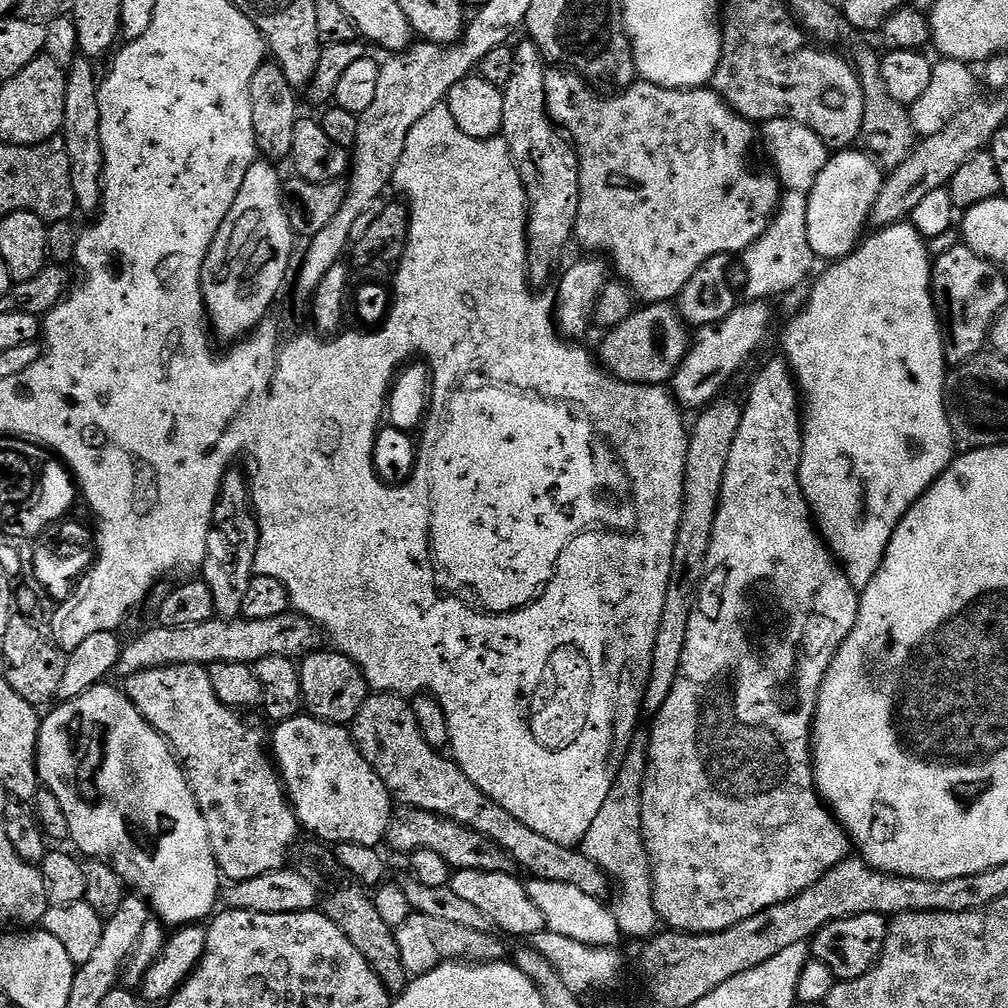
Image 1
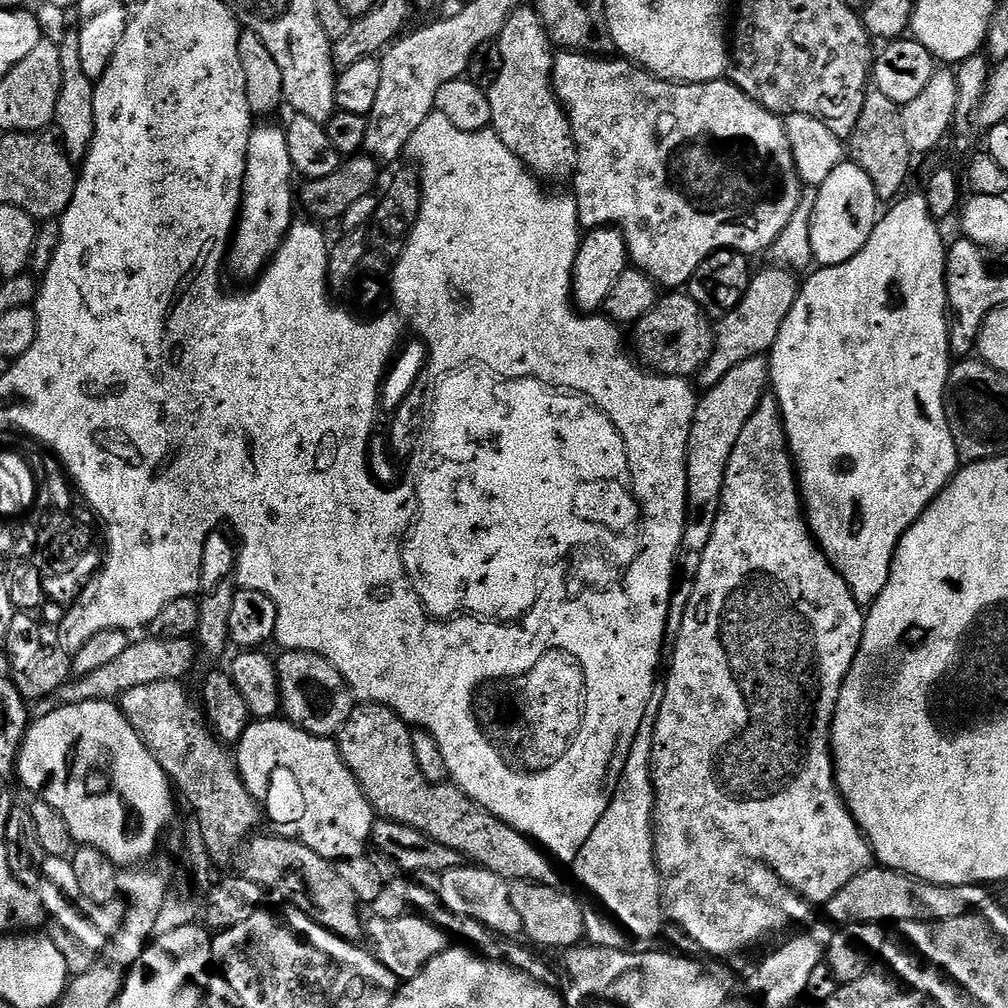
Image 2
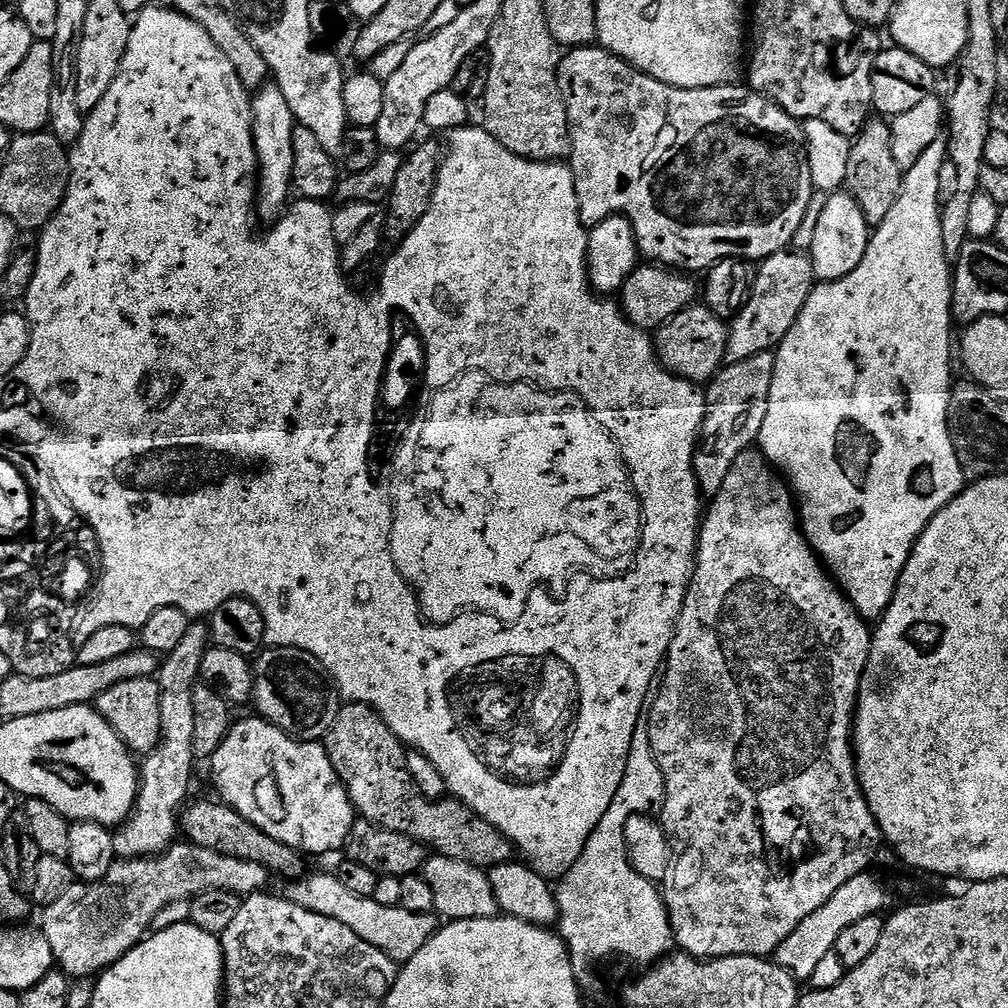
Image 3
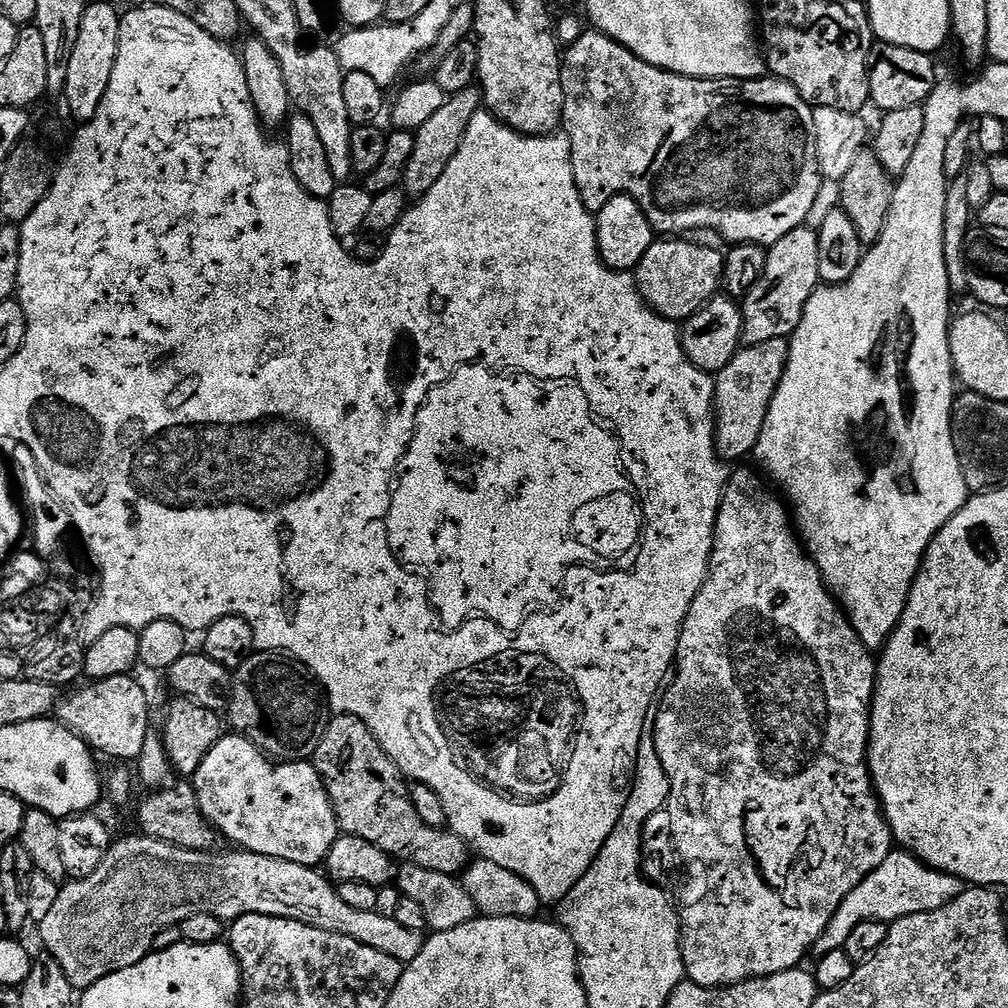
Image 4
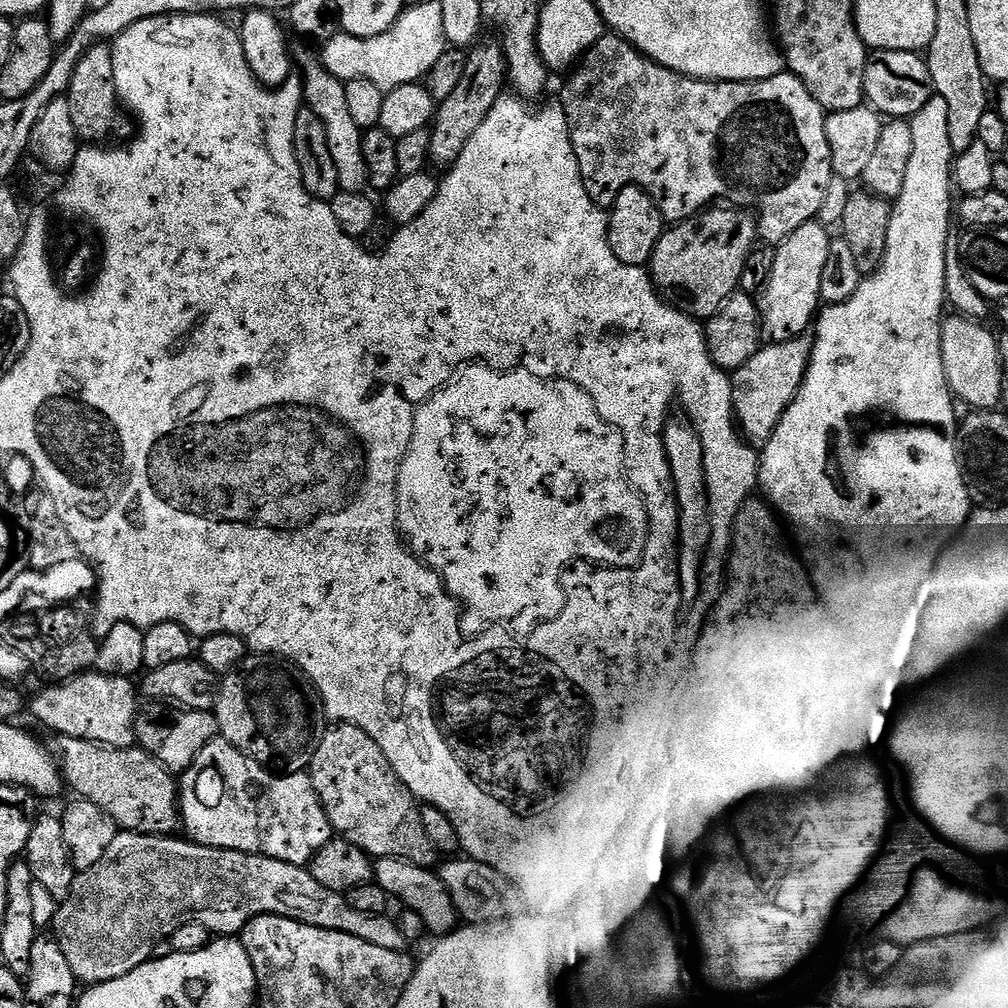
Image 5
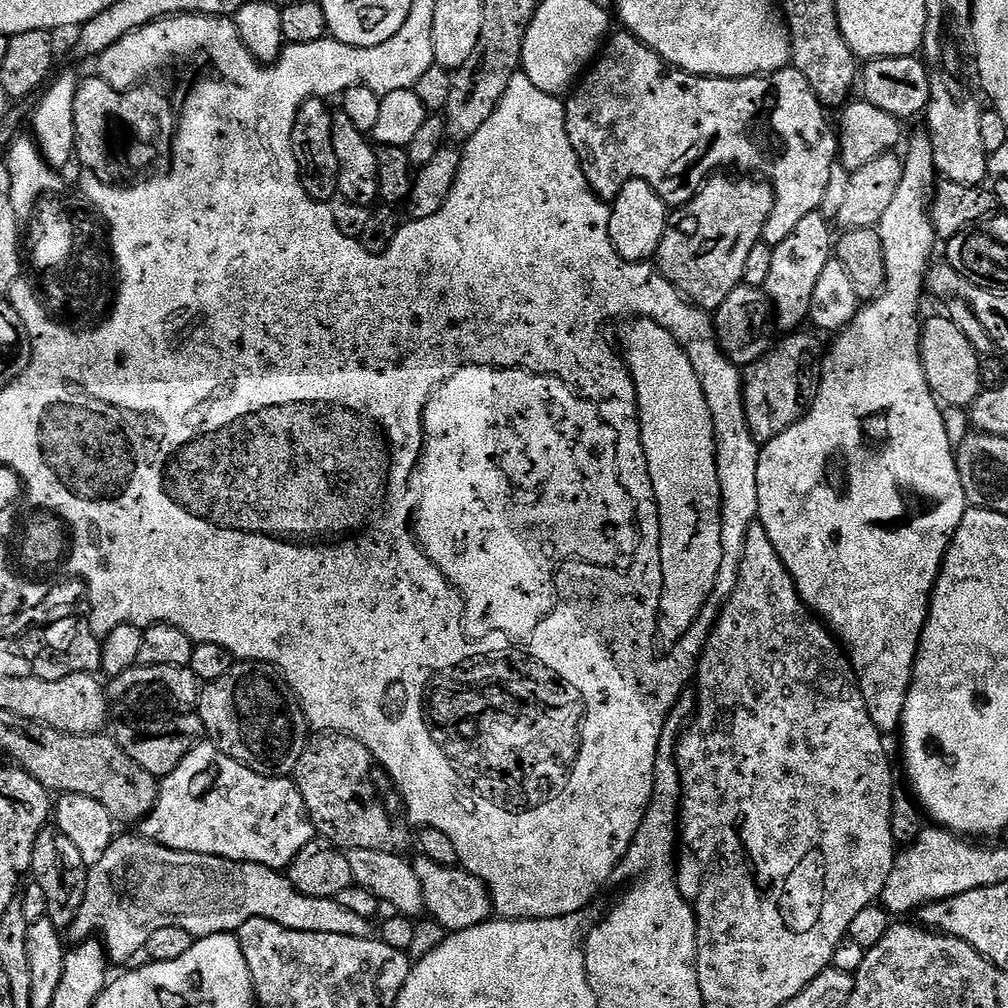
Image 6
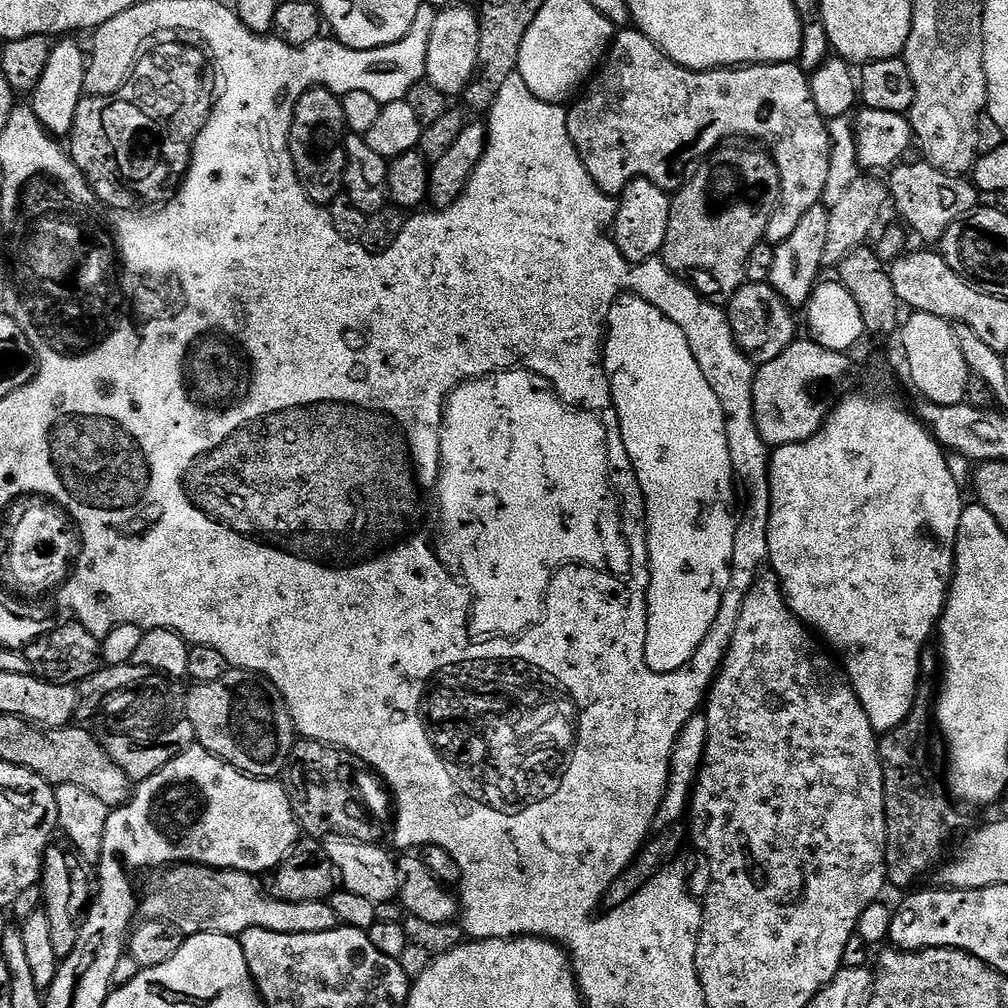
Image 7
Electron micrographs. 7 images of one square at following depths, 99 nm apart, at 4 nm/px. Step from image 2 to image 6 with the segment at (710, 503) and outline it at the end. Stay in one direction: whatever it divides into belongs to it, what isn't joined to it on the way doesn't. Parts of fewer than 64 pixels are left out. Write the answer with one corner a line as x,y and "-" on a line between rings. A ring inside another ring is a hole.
797,330
777,339
758,362
747,365
742,372
746,422
757,445
770,443
782,430
794,426
816,396
826,344
805,330

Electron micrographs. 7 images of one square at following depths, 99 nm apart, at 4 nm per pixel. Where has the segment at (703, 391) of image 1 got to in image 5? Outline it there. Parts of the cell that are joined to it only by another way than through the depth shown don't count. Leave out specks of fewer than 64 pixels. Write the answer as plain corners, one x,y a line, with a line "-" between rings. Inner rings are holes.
819,219
808,220
775,249
774,270
770,270
770,278
756,300
756,309
760,311
760,330
767,343
790,342
813,327
822,308
819,292
822,270
833,241
828,232
829,229

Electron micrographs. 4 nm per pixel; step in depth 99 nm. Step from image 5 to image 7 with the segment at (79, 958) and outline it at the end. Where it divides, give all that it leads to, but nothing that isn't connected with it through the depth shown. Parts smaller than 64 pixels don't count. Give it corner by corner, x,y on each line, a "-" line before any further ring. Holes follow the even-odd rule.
201,864
169,866
148,889
143,889
138,912
144,920
170,922
182,930
185,937
196,932
221,932
239,937
251,928
274,930
278,934
320,934
334,930
338,921
331,903
286,902
277,900
259,884
250,872
235,872
233,868
207,868

